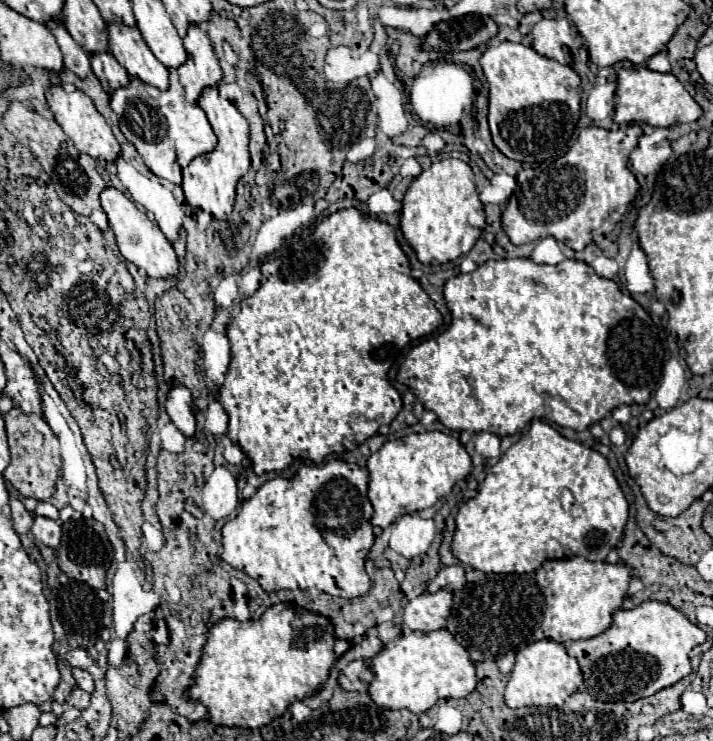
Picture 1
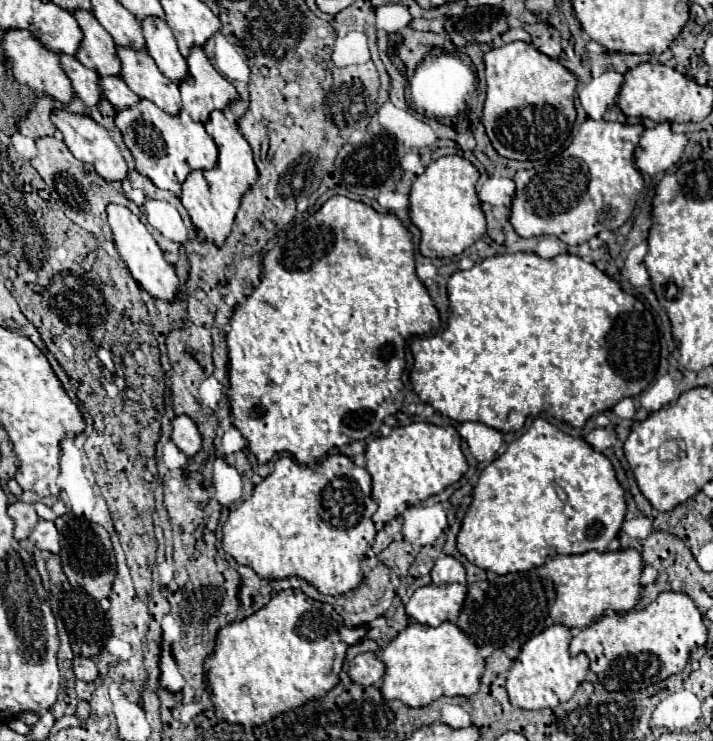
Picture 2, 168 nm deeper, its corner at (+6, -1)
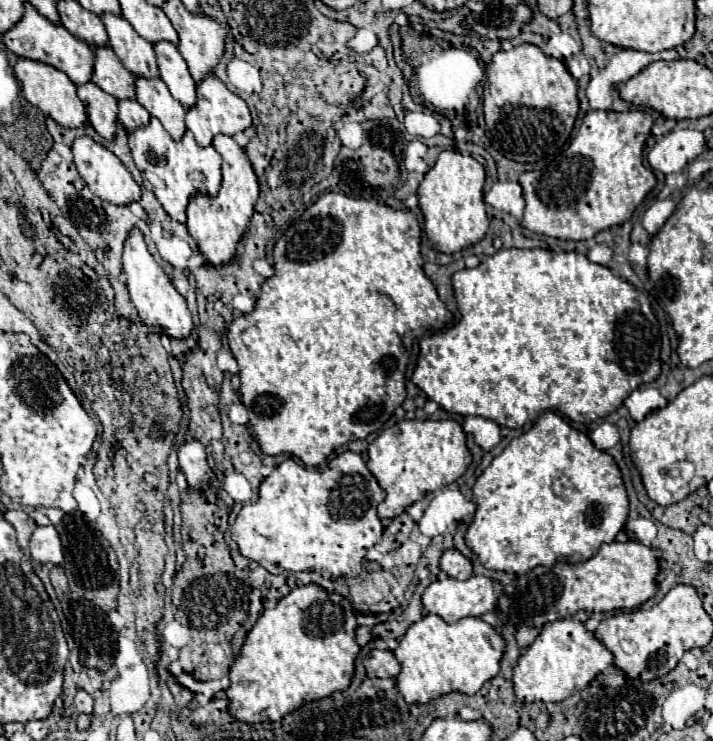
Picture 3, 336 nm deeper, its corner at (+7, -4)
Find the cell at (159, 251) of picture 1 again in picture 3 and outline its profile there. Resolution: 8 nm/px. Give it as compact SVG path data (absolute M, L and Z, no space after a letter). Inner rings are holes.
M132 230L130 238L124 244L124 274L126 274L126 286L130 290L130 298L140 314L140 320L148 328L154 328L158 334L166 334L170 338L190 336L190 330L194 324L192 324L186 300L176 292L170 278L158 266L154 256L148 252L140 230Z

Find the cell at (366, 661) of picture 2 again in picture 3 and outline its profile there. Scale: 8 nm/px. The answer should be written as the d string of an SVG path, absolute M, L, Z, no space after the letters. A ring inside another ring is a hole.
M372 650L364 660L364 666L378 678L396 678L402 668L392 650Z

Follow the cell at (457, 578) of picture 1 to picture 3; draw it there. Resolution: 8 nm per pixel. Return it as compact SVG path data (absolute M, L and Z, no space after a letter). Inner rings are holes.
M450 548L440 558L440 570L444 572L444 576L466 580L472 576L472 562L456 548Z

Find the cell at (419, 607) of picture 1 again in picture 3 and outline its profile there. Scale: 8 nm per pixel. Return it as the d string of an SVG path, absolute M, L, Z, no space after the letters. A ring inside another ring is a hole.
M470 576L468 580L446 578L446 580L432 582L426 588L422 602L424 602L424 608L428 614L438 614L446 622L456 622L456 620L466 618L466 616L482 616L482 614L492 612L498 604L500 596L502 596L502 584L500 582L486 578L486 576Z

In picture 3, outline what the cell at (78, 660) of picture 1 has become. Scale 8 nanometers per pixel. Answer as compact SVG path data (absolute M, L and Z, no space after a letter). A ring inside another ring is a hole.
M84 668L80 672L80 678L78 678L78 688L86 690L88 694L94 694L96 690L102 688L102 674L98 670L90 670L90 668Z

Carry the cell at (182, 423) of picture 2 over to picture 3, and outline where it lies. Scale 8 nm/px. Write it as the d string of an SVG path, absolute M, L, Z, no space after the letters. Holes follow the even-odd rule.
M188 440L180 446L178 450L178 460L180 460L180 470L186 476L186 482L192 490L202 492L208 488L212 470L206 462L206 452L198 440Z

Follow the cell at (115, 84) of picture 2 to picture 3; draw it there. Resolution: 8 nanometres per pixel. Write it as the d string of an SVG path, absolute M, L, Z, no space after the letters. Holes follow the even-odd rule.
M120 100L118 102L118 122L126 130L138 130L150 122L150 114L136 100Z

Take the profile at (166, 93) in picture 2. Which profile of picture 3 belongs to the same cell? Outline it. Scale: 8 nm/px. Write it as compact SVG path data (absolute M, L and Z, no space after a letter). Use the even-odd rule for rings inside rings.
M138 78L136 100L150 112L150 116L162 122L162 126L174 140L180 140L184 136L186 110L182 108L182 104L178 104L178 100L172 98L172 94L168 92L166 84L160 78L154 78L154 80Z

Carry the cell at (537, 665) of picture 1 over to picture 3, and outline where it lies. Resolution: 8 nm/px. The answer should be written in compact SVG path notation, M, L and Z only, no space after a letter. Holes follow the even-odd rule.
M562 618L546 624L540 632L540 636L532 642L532 646L526 648L526 652L518 658L518 664L514 666L514 692L520 702L562 702L564 698L572 696L574 692L586 688L604 668L608 668L614 662L612 652L600 644L600 640L594 636L594 632L588 632L586 626L576 618Z

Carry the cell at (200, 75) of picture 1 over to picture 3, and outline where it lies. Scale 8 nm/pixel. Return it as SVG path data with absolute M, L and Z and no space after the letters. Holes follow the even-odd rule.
M208 76L206 80L202 80L196 90L198 90L198 102L186 112L186 126L194 134L200 146L210 146L216 134L234 136L236 132L242 132L252 126L252 116L246 102L234 92L230 92L216 76Z

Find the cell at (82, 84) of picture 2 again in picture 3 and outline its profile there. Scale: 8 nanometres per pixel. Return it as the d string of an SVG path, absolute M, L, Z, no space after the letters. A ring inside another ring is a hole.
M94 82L78 86L78 98L84 102L88 120L94 130L106 138L108 142L116 136L116 116L118 116L118 100L100 90Z

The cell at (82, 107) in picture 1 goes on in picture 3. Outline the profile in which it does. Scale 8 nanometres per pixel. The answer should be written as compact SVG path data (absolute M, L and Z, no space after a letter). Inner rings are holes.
M80 136L80 138L74 140L72 154L74 154L74 164L80 172L80 176L84 178L90 192L94 192L94 196L98 196L98 198L102 198L110 204L116 204L116 206L128 206L128 204L140 200L140 186L134 182L132 174L102 144L94 142L90 136Z

